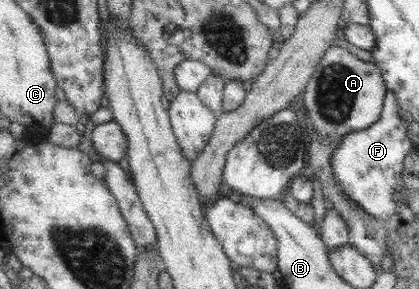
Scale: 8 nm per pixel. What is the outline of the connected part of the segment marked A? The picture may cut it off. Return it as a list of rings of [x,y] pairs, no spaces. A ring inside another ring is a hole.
[[[333,44],[308,80],[301,104],[316,134],[336,140],[375,124],[383,110],[386,91],[381,70],[374,63],[360,60],[347,49]]]

